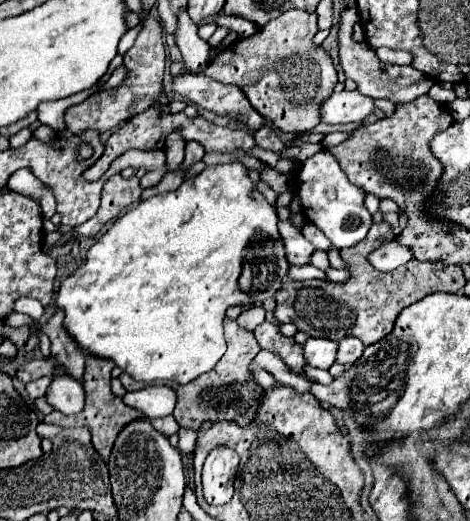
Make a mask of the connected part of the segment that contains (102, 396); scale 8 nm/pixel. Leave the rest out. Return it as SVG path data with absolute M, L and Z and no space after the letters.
M86 355L86 373L84 373L84 391L86 391L86 407L82 413L72 415L72 417L64 417L58 411L52 411L50 415L44 417L44 423L50 425L60 425L60 427L88 427L92 433L92 445L94 449L100 453L100 457L108 463L110 457L110 449L114 447L114 441L118 437L118 433L124 429L126 423L142 419L144 415L140 411L134 411L132 407L124 405L124 401L120 397L114 397L110 391L110 371L114 369L114 361L104 361L92 355Z

